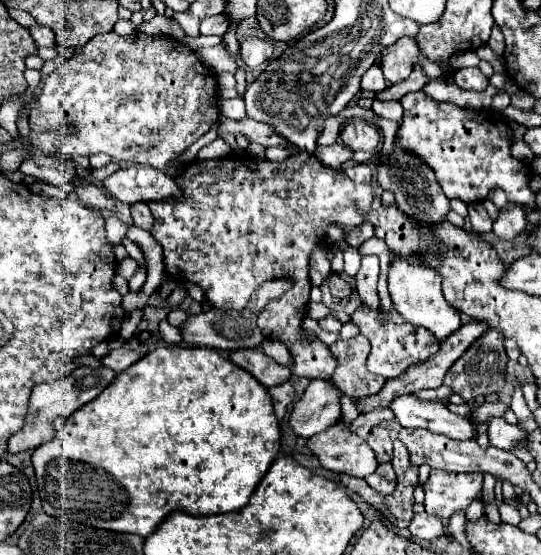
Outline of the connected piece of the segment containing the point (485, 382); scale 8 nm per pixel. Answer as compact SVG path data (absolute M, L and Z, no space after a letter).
M488 328L478 340L476 344L472 344L454 364L452 368L446 372L444 384L450 386L456 394L460 394L466 402L474 402L478 396L488 396L494 392L500 392L506 384L506 348L504 348L504 336L500 332L496 332L496 328Z

